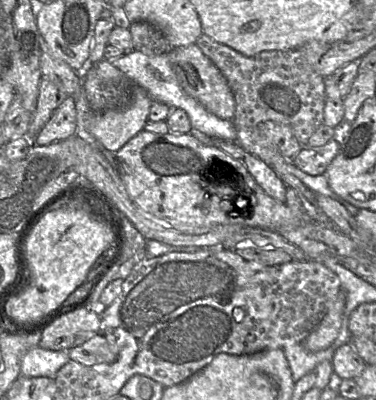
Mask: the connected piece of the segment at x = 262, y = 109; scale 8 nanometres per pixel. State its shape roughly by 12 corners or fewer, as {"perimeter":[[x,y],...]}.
{"perimeter":[[202,34],[236,129],[324,122],[325,78],[299,50],[245,56]]}

